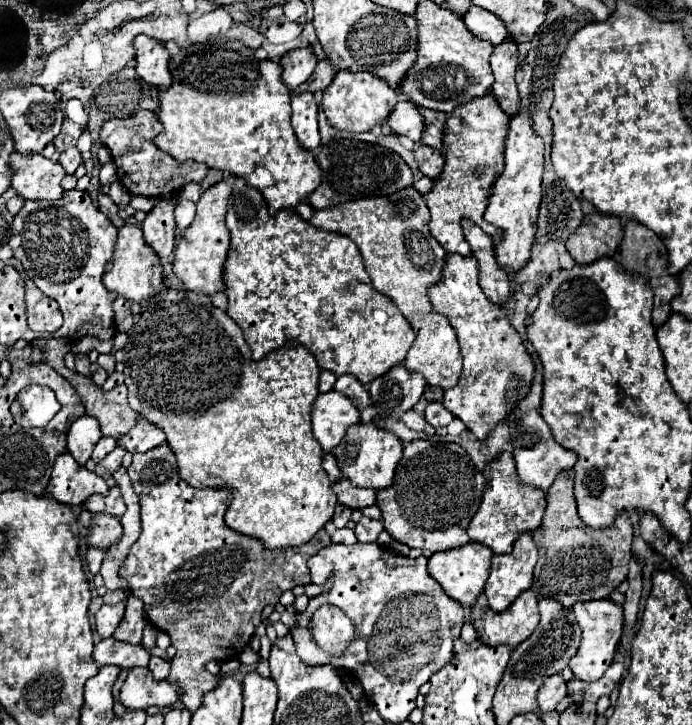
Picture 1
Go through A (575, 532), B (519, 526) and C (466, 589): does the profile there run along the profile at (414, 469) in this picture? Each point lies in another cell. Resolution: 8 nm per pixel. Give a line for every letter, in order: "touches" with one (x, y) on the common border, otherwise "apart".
A: apart
B: touches (478, 507)
C: touches (452, 548)

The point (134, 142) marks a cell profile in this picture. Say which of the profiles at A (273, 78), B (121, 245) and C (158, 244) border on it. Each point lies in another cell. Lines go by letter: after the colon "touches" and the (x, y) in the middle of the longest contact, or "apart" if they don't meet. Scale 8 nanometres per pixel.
A: touches (169, 154)
B: apart
C: touches (168, 198)

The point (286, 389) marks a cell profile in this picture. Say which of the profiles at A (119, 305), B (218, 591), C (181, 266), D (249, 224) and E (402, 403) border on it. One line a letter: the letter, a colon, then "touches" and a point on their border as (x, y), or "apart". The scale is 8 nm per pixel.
A: touches (133, 324)
B: touches (228, 506)
C: touches (199, 291)
D: touches (273, 350)
E: apart

